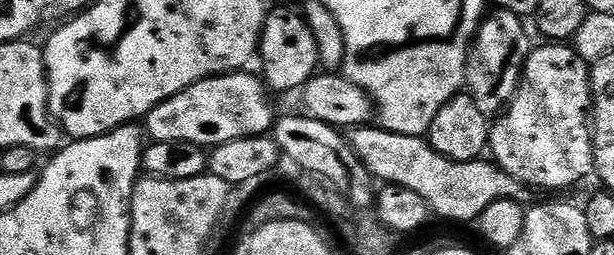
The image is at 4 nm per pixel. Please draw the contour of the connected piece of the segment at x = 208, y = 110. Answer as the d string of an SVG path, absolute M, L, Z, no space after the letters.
M248 74L213 75L162 101L146 117L147 138L153 143L190 141L199 147L213 149L226 142L271 132L274 114L268 100L269 92L257 76L256 80Z

